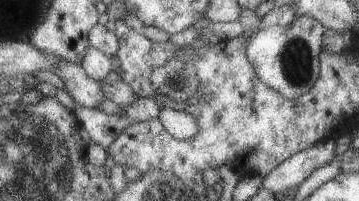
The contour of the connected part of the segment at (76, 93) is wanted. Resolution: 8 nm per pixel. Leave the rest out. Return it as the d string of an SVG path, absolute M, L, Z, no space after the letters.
M60 59L53 73L60 78L63 88L78 107L94 109L105 98L100 82L90 78L80 63L74 64Z

